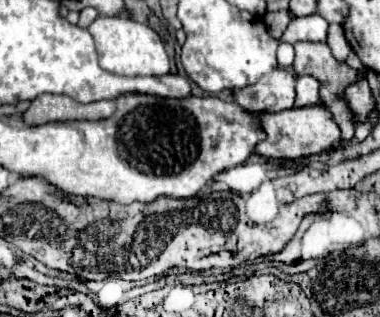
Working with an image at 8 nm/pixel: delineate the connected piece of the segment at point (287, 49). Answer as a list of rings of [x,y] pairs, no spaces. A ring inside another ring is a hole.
[[[281,42],[281,44],[279,44],[279,50],[277,50],[277,60],[279,60],[281,68],[291,66],[291,64],[293,64],[293,58],[295,58],[293,44],[285,44],[285,42]]]

